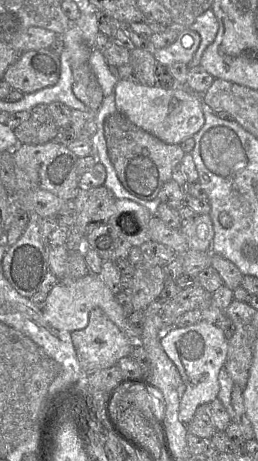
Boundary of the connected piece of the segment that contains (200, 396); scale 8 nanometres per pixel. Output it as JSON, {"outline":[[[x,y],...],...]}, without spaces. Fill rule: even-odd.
{"outline":[[[201,320],[187,327],[166,329],[161,345],[185,384],[185,391],[179,404],[179,420],[187,426],[198,406],[218,398],[218,375],[227,357],[226,334],[217,325]]]}

